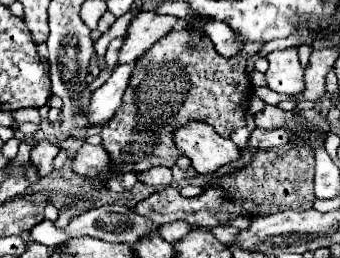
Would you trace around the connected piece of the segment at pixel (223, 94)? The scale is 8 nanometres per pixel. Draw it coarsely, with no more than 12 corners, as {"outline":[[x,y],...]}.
{"outline":[[175,28],[139,58],[101,132],[115,170],[171,168],[173,126],[245,126],[229,60]]}

